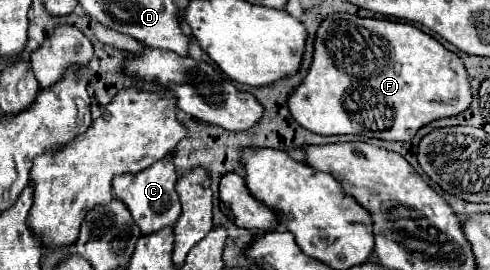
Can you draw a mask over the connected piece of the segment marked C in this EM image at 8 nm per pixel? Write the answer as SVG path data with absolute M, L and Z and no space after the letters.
M156 161L152 167L140 171L140 173L124 173L112 179L112 193L118 201L122 201L130 213L134 223L140 227L142 235L156 233L164 227L170 227L180 217L180 201L174 191L176 183L176 171L170 161Z

